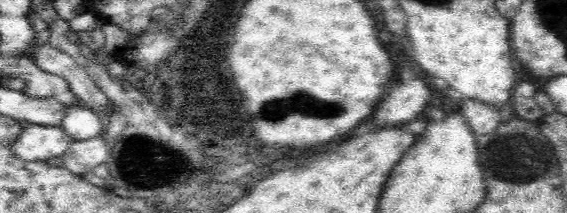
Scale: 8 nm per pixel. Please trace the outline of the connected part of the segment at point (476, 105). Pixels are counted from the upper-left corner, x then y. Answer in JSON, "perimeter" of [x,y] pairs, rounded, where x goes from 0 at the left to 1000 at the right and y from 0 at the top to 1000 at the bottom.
{"perimeter":[[[820,465],[811,521],[838,638],[868,624],[882,582],[880,512],[843,465]]]}

